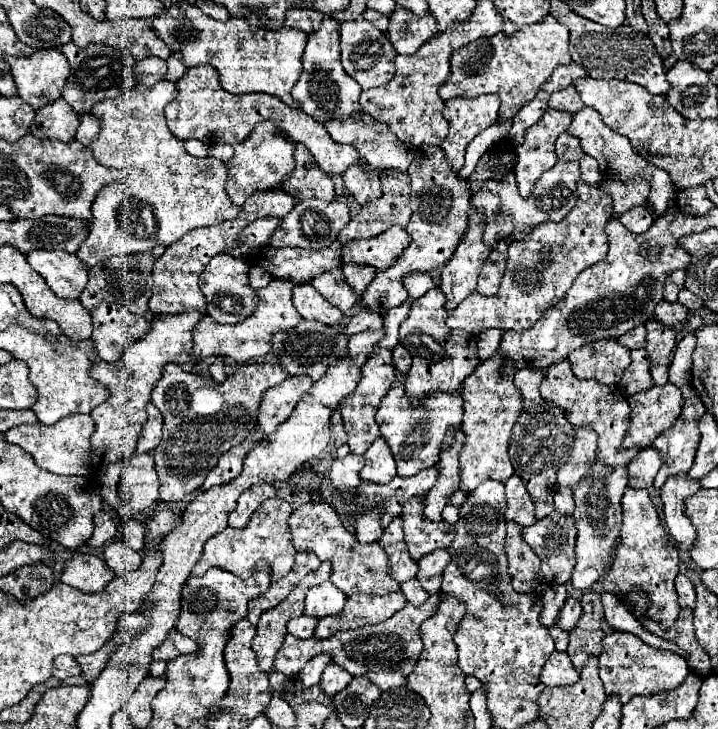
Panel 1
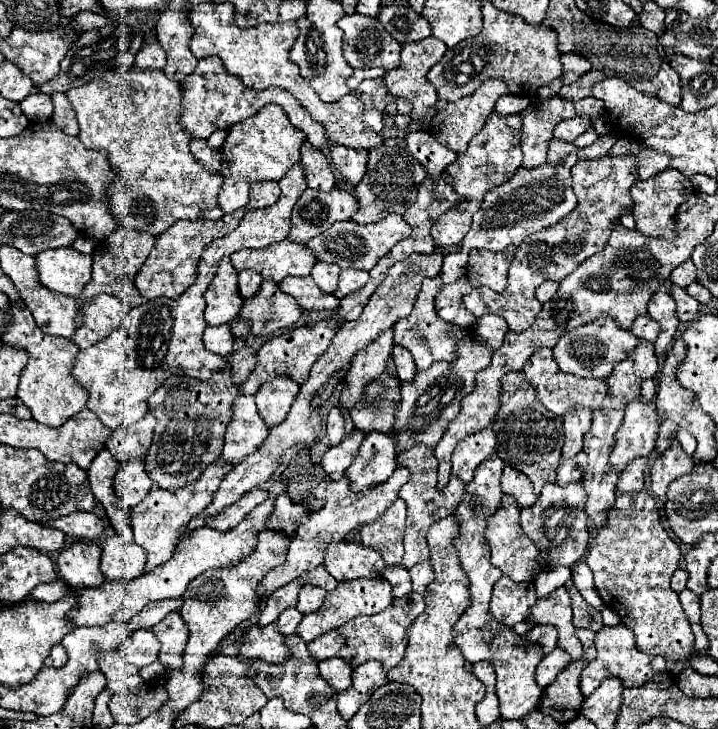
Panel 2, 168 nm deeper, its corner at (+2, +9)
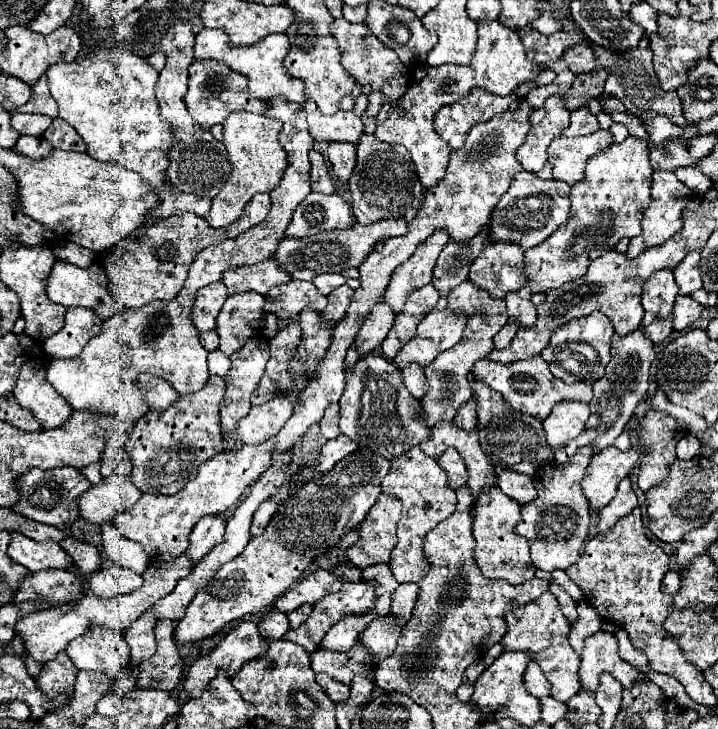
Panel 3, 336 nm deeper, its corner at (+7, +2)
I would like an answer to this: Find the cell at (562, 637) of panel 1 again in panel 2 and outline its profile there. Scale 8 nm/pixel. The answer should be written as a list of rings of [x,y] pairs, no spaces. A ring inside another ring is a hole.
[[[536,625],[532,631],[528,631],[524,637],[524,641],[532,641],[538,643],[542,647],[542,653],[550,653],[556,649],[556,629],[552,629],[552,625]]]

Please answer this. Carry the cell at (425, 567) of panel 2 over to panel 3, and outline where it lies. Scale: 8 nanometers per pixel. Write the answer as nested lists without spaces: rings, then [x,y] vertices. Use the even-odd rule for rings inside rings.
[[[415,582],[399,584],[399,588],[395,590],[393,604],[391,604],[391,614],[399,616],[401,624],[405,624],[411,618],[411,610],[413,610],[413,604],[417,600],[417,592],[419,592],[419,586]]]

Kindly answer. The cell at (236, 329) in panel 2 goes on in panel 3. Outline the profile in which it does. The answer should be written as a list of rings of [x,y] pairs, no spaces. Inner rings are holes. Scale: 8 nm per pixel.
[[[239,292],[229,296],[217,316],[217,334],[221,338],[219,350],[231,356],[261,328],[265,298],[257,292]]]

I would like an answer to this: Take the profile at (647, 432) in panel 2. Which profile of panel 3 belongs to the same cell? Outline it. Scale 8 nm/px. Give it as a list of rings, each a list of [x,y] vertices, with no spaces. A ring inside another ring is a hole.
[[[605,448],[595,454],[595,460],[591,460],[587,474],[581,482],[583,494],[587,496],[591,510],[599,512],[603,506],[607,506],[607,502],[617,492],[617,484],[625,476],[629,476],[639,456],[641,452],[635,448],[629,448],[625,452],[617,448]]]

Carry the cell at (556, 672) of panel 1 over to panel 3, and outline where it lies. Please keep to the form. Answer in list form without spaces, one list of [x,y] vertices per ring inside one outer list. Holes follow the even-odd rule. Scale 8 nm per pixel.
[[[531,662],[527,666],[527,672],[523,676],[523,684],[525,684],[527,692],[531,696],[535,696],[537,700],[541,700],[543,696],[551,696],[551,688],[547,684],[547,676],[543,676],[543,670],[535,662]]]

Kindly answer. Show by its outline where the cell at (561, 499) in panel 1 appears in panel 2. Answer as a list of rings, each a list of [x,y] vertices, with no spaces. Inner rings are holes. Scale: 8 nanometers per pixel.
[[[578,453],[576,457],[570,457],[570,459],[560,459],[560,465],[558,465],[558,477],[556,477],[556,483],[560,487],[572,483],[572,481],[580,481],[582,475],[584,475],[584,469],[586,469],[586,453]]]

